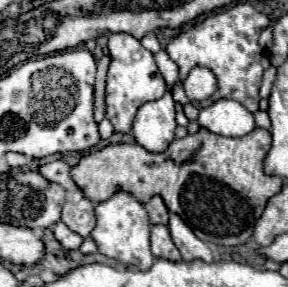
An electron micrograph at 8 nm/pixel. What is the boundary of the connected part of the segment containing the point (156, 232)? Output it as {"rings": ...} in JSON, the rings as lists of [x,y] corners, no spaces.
{"rings":[[[167,226],[151,228],[151,250],[153,250],[153,256],[157,256],[157,258],[165,258],[165,260],[173,260],[173,262],[181,260],[181,254],[179,254],[177,246],[173,244]]]}

